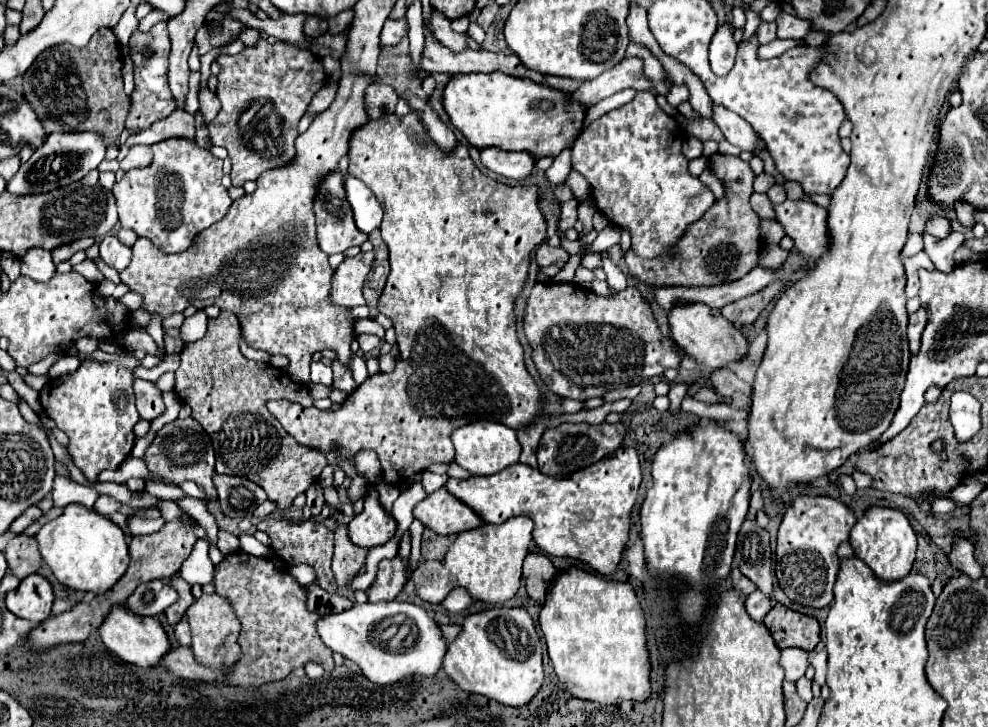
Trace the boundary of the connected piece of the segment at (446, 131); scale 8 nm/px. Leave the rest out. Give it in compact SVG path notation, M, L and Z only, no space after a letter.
M407 96L407 100L409 100L411 110L419 110L421 112L421 122L427 128L427 134L431 136L431 140L437 144L437 148L443 154L453 152L457 148L457 138L451 132L451 128L447 128L439 120L439 116L433 112L433 108L427 104L427 100L421 100L421 98L415 98L415 96Z

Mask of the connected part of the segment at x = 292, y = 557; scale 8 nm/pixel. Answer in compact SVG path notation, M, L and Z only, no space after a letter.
M265 518L257 524L257 530L263 530L271 538L271 550L273 556L279 558L285 566L297 566L297 564L307 564L313 566L317 572L317 584L327 590L335 592L337 584L331 572L331 558L333 558L333 532L315 520L305 520L301 524L293 524L291 518Z

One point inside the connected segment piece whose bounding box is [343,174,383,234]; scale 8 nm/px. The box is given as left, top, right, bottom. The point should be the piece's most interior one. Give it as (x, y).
(368, 212)

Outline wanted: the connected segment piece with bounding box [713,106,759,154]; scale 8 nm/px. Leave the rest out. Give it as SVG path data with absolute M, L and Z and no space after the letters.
M713 106L713 110L717 110L717 118L715 124L721 128L723 136L727 142L731 142L733 146L739 146L741 150L747 150L751 154L755 154L755 146L757 146L757 132L749 126L749 122L741 120L741 116L721 108L721 106Z

